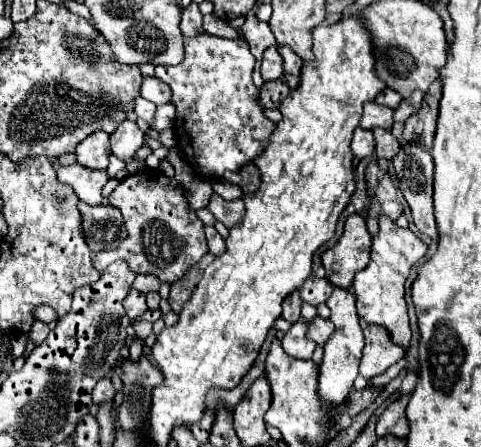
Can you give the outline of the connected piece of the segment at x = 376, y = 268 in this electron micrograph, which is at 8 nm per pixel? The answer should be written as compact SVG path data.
M379 216L377 220L379 220L379 232L377 236L373 236L371 260L367 268L357 272L353 278L357 314L367 324L385 326L397 344L409 348L411 330L409 330L409 316L405 304L405 280L409 276L411 266L425 256L427 244L419 240L409 228L407 230L399 228L389 216Z

